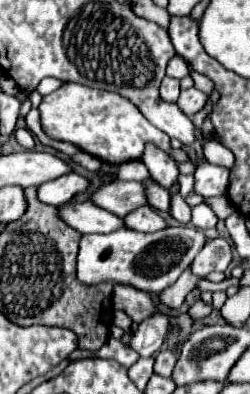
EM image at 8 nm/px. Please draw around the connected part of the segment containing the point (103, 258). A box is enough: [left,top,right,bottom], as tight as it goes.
[77,225,207,293]

